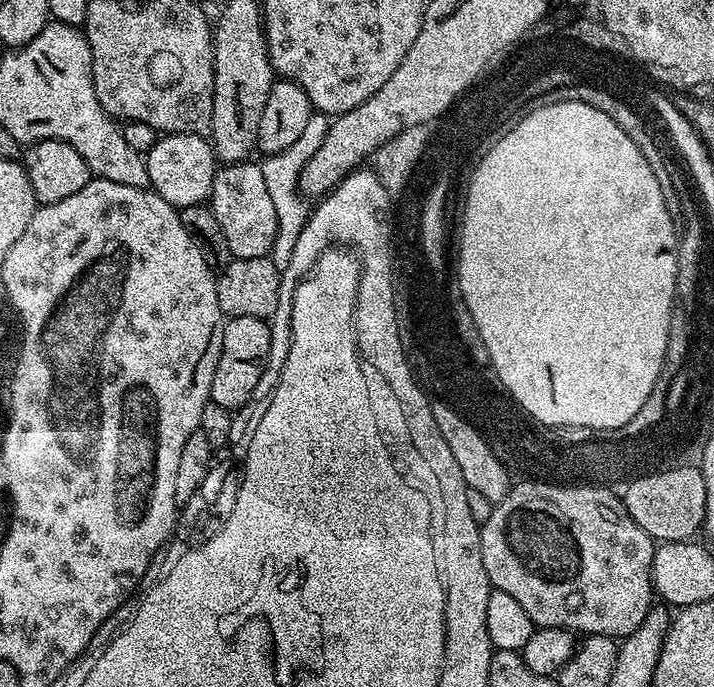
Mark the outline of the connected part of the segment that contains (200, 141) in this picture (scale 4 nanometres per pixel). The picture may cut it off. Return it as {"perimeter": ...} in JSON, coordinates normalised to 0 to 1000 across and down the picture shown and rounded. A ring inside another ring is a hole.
{"perimeter":[[[242,192],[220,202],[218,211],[204,224],[207,266],[214,279],[232,288],[246,304],[287,295],[297,284],[305,234],[297,211],[284,198]]]}

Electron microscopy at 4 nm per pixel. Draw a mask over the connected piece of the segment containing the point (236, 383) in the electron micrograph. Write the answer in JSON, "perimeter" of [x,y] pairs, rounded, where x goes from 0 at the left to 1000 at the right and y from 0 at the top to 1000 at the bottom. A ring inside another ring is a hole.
{"perimeter":[[[326,460],[315,470],[311,509],[305,533],[300,539],[296,587],[321,597],[333,597],[353,581],[356,562],[361,562],[361,550],[367,550],[370,528],[375,525],[380,485],[375,466]]]}

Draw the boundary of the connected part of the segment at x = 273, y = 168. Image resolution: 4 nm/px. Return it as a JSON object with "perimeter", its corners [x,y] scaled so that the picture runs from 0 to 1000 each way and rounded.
{"perimeter":[[[438,166],[434,178],[429,178],[429,183],[423,188],[423,197],[402,218],[387,221],[382,227],[370,227],[364,239],[367,259],[373,259],[373,278],[384,294],[384,311],[389,311],[387,351],[378,368],[384,387],[389,392],[395,393],[406,381],[412,352],[417,352],[417,341],[431,323],[434,303],[426,287],[420,284],[415,266],[423,242],[429,242],[429,236],[434,236],[434,224],[440,224],[440,218],[445,218],[445,213],[451,213],[451,201],[459,183],[461,176],[452,167]]]}

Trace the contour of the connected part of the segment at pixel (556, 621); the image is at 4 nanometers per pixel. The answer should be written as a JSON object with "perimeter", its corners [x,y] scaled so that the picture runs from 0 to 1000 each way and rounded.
{"perimeter":[[[720,705],[713,709],[711,723],[693,735],[686,754],[675,764],[672,771],[672,799],[675,801],[675,824],[681,824],[683,846],[697,862],[714,865],[742,894],[746,910],[759,914],[794,914],[807,923],[828,923],[832,926],[854,926],[873,929],[881,926],[894,911],[899,911],[899,900],[916,882],[916,863],[913,860],[913,814],[920,801],[912,780],[882,754],[873,726],[863,722],[859,712],[852,707],[839,707],[833,715],[791,715],[790,712],[758,710],[749,706],[742,710],[725,710]]]}

